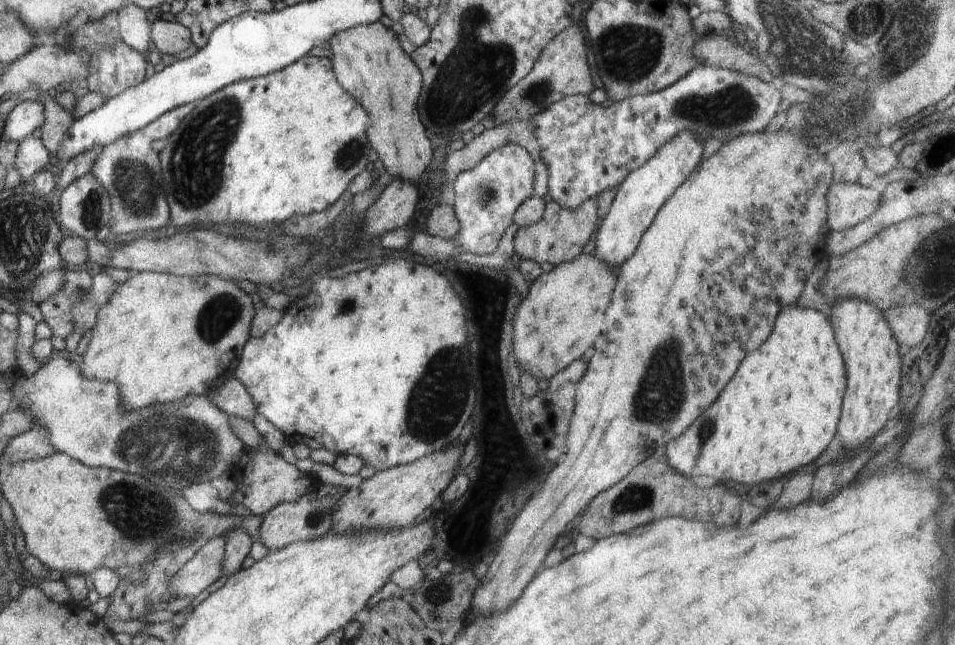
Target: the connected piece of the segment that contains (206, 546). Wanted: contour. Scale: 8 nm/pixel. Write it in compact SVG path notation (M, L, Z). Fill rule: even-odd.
M224 535L201 542L196 554L170 579L169 591L173 600L186 596L198 596L224 575Z

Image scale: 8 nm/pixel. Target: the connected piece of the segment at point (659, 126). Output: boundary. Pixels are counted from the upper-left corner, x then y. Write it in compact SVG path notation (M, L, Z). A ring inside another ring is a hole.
M702 65L661 91L634 95L614 102L608 108L602 107L602 103L594 103L584 95L567 96L534 115L530 122L541 159L549 172L548 193L552 201L565 209L578 209L588 199L598 196L604 190L618 187L632 170L646 163L663 144L680 131L692 131L704 140L724 140L746 132L760 132L768 126L768 122L774 120L782 102L782 91L776 82L767 83L738 71Z

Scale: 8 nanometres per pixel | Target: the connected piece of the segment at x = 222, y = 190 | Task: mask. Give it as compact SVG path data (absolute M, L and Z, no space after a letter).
M306 54L297 62L286 66L279 72L268 74L264 78L250 78L234 82L207 98L198 101L195 108L180 122L180 125L168 138L164 150L158 153L160 156L163 185L166 184L166 200L170 206L170 223L176 230L183 228L208 228L215 229L220 222L242 222L256 228L256 233L261 234L268 230L275 230L279 224L290 220L295 216L306 216L320 212L337 202L349 189L350 182L356 174L360 174L366 168L366 148L370 150L366 130L370 126L370 118L366 110L360 106L356 98L352 98L334 78L333 63L328 58Z

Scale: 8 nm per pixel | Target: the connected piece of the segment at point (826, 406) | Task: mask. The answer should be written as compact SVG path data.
M788 303L788 308L777 314L772 334L766 339L766 342L760 345L760 348L748 353L742 359L738 370L719 394L720 398L717 398L680 436L673 438L672 442L668 442L668 446L666 446L667 461L677 473L702 483L708 482L706 478L712 476L720 482L734 480L734 482L742 482L742 484L760 484L764 480L772 480L772 478L780 478L788 472L796 472L798 468L814 462L828 448L832 438L836 436L836 426L838 426L838 418L840 418L844 390L846 390L846 368L842 362L840 350L836 346L836 338L834 338L834 330L832 330L830 320L821 311L818 312L812 307L810 310L806 310L806 308L797 307L796 304Z

